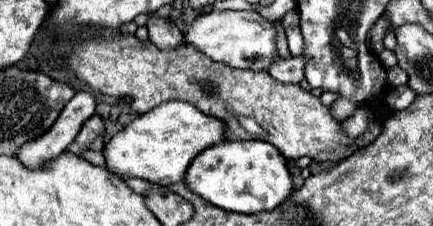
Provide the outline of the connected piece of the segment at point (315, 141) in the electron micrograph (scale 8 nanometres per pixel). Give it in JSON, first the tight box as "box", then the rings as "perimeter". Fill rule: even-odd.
{"box":[69,33,361,163],"perimeter":[[[117,33],[109,39],[81,41],[69,57],[69,67],[93,91],[101,91],[115,99],[131,97],[131,107],[139,115],[165,101],[187,101],[199,111],[221,119],[227,139],[267,141],[275,145],[285,159],[307,155],[319,163],[339,163],[361,147],[359,141],[349,137],[341,123],[333,119],[331,107],[323,105],[311,91],[303,91],[301,85],[273,81],[267,71],[233,69],[205,57],[205,53],[189,45],[161,51],[149,41],[139,41],[135,35]],[[245,123],[255,123],[257,131],[245,129]]]}

